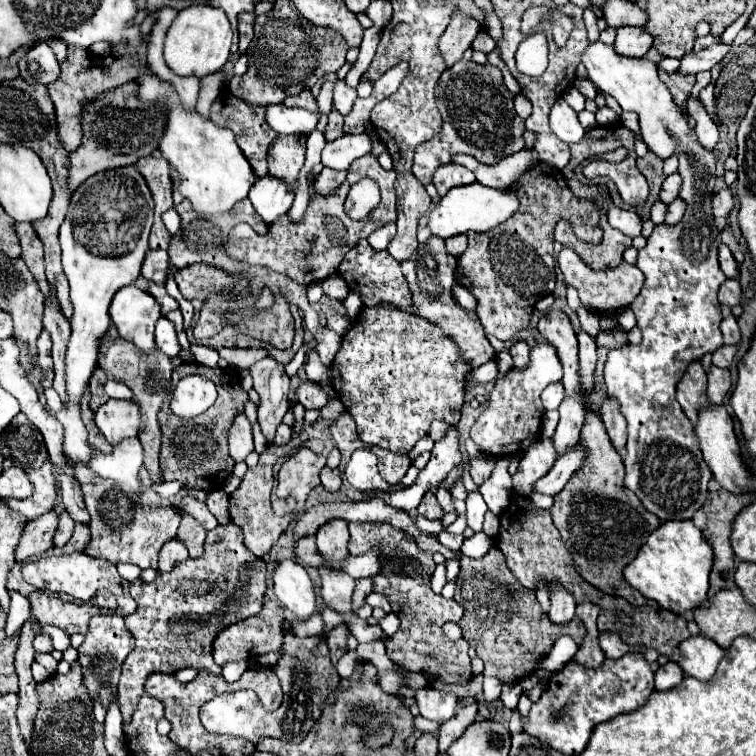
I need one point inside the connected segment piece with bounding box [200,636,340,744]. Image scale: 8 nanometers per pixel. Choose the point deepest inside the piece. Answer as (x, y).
(307, 676)

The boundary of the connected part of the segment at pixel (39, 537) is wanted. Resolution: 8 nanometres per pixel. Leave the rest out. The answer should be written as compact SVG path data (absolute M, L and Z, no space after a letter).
M54 510L34 522L28 522L16 548L16 562L28 560L30 556L42 556L48 548L52 548L52 536L56 532L56 526L58 514Z

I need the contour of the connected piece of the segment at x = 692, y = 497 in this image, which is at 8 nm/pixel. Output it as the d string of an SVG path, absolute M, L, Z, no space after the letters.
M602 40L588 44L588 48L582 54L582 64L586 66L588 80L592 80L600 92L616 98L622 110L638 112L642 138L656 156L668 158L674 152L678 152L680 156L678 172L682 174L684 180L680 198L688 202L688 210L684 218L674 226L655 225L654 232L648 238L648 244L638 252L636 266L644 272L646 282L642 286L642 292L630 304L630 308L634 310L638 328L642 328L642 342L638 345L626 344L608 352L604 378L606 378L608 396L616 398L616 402L620 404L620 412L628 422L628 444L626 444L626 458L624 458L626 486L640 498L644 508L656 514L662 522L690 520L694 512L700 510L708 498L708 480L712 478L712 472L700 454L698 442L694 438L692 422L682 412L674 394L676 394L676 384L682 378L686 366L692 360L702 358L706 352L714 352L716 348L722 346L722 332L718 328L722 320L722 312L716 294L720 284L726 280L726 276L718 266L720 230L714 226L714 216L710 208L714 196L714 182L716 182L714 176L716 160L712 152L704 150L698 144L694 130L688 128L686 118L680 114L680 108L672 102L668 88L660 82L656 64L652 64L646 58L620 56L612 46L606 46Z

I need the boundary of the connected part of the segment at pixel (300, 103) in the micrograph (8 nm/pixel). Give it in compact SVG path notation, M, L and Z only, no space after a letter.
M302 90L300 94L296 94L292 98L286 98L284 100L284 106L298 106L298 108L304 108L304 110L310 110L310 112L316 112L318 110L316 100L312 98L310 90Z

